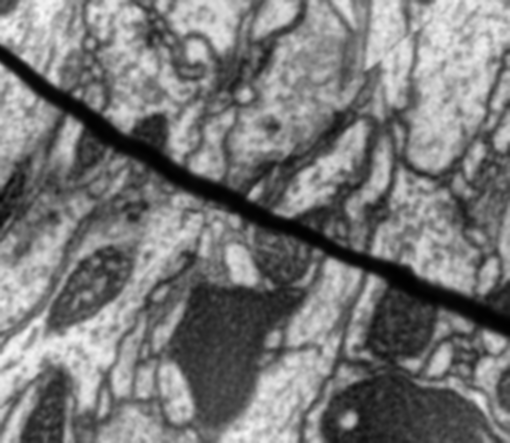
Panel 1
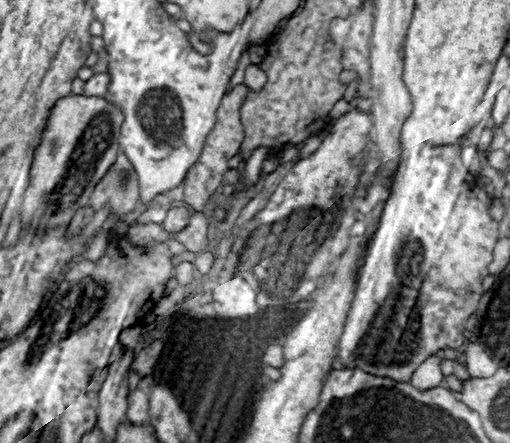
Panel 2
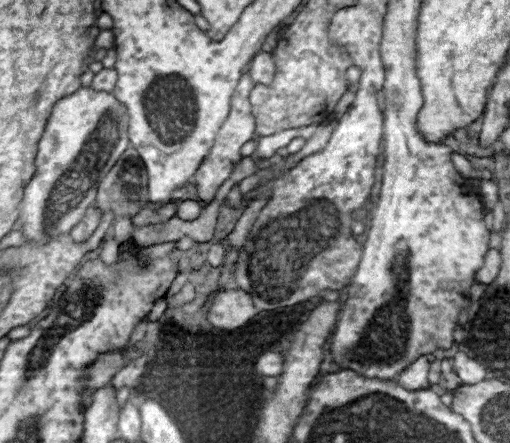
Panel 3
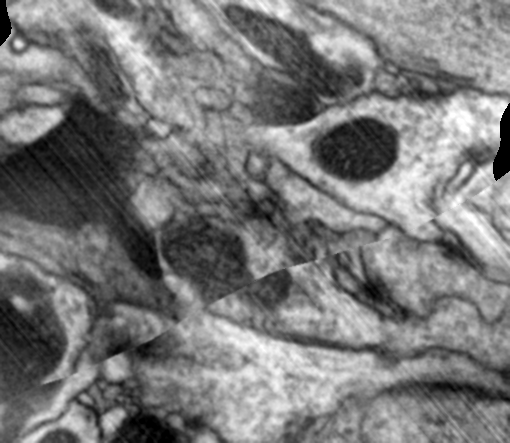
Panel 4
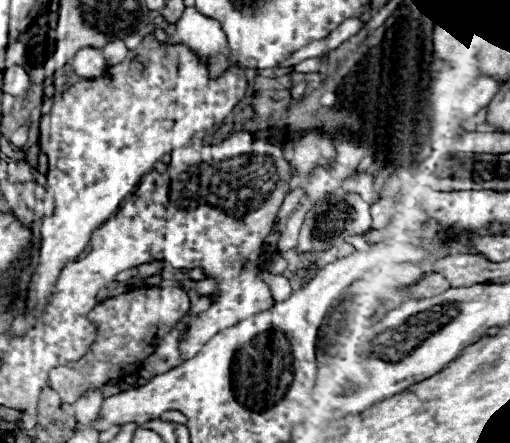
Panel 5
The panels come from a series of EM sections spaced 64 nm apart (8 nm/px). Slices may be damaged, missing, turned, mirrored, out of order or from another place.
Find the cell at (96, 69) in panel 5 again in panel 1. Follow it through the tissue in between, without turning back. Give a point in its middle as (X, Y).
(490, 272)

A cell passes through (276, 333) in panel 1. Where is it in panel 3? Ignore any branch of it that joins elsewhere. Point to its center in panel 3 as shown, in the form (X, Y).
(270, 364)

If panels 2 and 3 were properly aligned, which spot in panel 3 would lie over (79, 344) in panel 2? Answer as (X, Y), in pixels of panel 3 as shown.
(89, 336)

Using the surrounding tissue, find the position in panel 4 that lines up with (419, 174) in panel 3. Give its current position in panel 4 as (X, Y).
(309, 381)

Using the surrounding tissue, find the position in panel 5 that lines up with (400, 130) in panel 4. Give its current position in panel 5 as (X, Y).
(258, 419)

